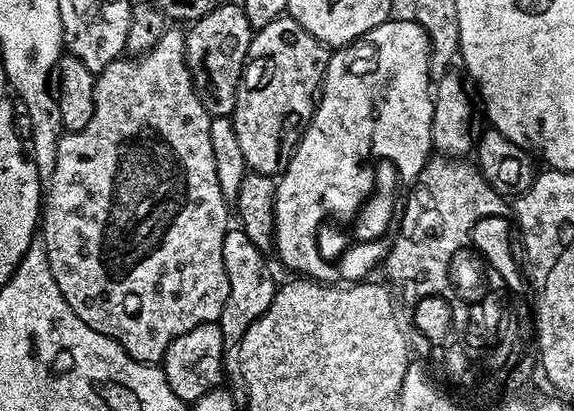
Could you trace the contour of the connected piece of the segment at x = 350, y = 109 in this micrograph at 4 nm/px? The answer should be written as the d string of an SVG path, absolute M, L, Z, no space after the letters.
M391 17L385 23L376 25L376 29L364 33L358 42L349 43L346 47L339 47L331 54L326 66L326 75L322 78L320 94L316 99L314 117L311 119L310 124L307 125L305 133L302 134L302 140L298 142L298 147L293 155L289 156L288 162L285 164L284 170L277 180L278 188L276 189L276 201L274 202L274 247L276 248L276 252L278 251L279 261L284 266L291 267L294 273L305 273L305 271L314 271L318 268L315 260L314 229L319 219L322 219L326 215L326 212L346 211L350 207L354 207L354 203L358 203L358 191L367 191L372 186L367 172L366 175L362 172L362 159L373 158L372 160L374 161L387 159L394 163L396 170L402 167L401 171L414 171L414 167L418 167L418 163L424 163L422 162L422 155L432 155L431 152L426 150L426 135L432 137L432 121L434 120L432 83L429 83L431 80L428 78L430 50L429 37L418 22L415 22L410 17L407 17L407 19Z

